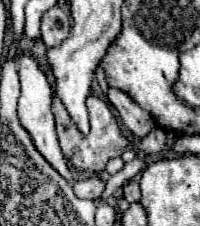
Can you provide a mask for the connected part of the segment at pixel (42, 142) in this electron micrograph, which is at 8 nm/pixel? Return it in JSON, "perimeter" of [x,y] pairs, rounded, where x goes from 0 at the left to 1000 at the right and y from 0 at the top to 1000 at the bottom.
{"perimeter":[[[120,235],[90,252],[90,332],[100,332],[100,376],[110,376],[110,420],[90,447],[90,518],[120,553],[120,571],[160,597],[180,659],[230,695],[230,712],[340,801],[370,810],[370,757],[350,748],[330,695],[300,668],[290,642],[290,597],[280,597],[280,544],[260,509],[260,376],[240,367],[220,314],[200,305],[190,261],[160,235]]]}

